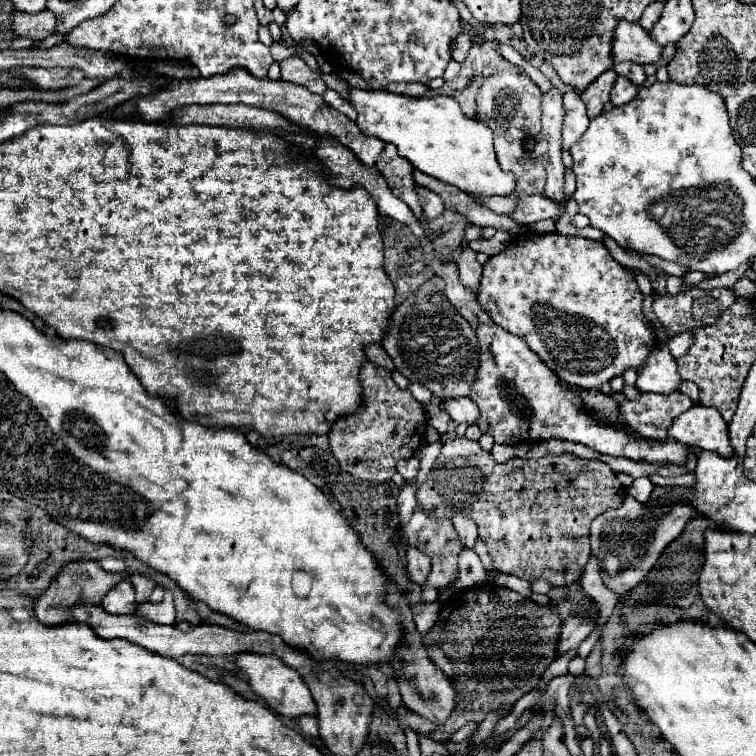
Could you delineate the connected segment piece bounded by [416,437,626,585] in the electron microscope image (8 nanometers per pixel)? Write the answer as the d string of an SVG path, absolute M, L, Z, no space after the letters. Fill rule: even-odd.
M460 437L460 439L444 439L444 445L442 445L442 451L434 463L434 467L430 469L428 473L428 479L424 481L424 485L418 487L418 505L424 509L424 513L432 519L454 519L456 515L464 515L468 519L474 519L474 523L478 525L478 537L480 541L484 541L484 545L488 547L488 553L494 561L494 567L502 573L514 573L522 579L544 579L544 581L550 581L552 585L570 585L574 581L580 581L582 573L584 573L584 567L590 559L590 543L588 543L588 529L590 529L590 521L602 513L604 509L608 507L616 507L624 501L626 497L626 489L622 487L620 481L616 481L616 473L604 463L604 461L598 461L598 459L580 459L576 457L574 453L560 453L560 455L544 455L542 459L522 459L522 457L512 457L508 459L506 463L494 463L492 459L492 453L490 451L484 451L478 441L470 441L466 437ZM580 497L586 497L586 507L578 507L576 505L576 499Z

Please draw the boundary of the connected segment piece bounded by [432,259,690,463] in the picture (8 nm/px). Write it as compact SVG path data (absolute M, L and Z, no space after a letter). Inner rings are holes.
M434 261L434 273L440 275L446 283L446 297L454 307L458 307L460 315L468 319L478 335L480 347L480 369L470 393L472 401L482 409L482 417L478 427L482 433L490 433L496 443L522 443L522 441L544 441L544 439L566 439L574 443L582 443L598 453L614 455L614 457L628 457L628 459L646 459L650 463L686 463L688 445L666 441L654 445L632 445L622 429L612 425L602 425L594 421L586 411L582 411L582 401L574 397L566 387L560 385L560 379L540 361L540 357L528 349L528 345L494 325L490 317L478 307L474 293L462 287L458 281L458 267L456 263L442 263ZM512 367L526 367L526 389L522 385L522 373Z

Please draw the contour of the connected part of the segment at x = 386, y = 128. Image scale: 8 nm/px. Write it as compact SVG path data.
M350 87L348 101L358 113L360 131L396 145L400 157L408 159L418 171L472 195L510 195L514 191L514 175L504 173L496 161L490 127L466 117L454 97L418 99L392 91Z

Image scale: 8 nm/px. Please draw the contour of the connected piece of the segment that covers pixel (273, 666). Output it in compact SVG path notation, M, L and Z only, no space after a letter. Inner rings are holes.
M238 653L234 655L236 667L242 671L242 675L248 679L250 689L260 695L274 711L286 715L286 717L300 717L300 715L314 715L314 699L310 697L310 691L306 689L306 683L302 681L302 675L282 663L276 655L258 655L258 653Z

